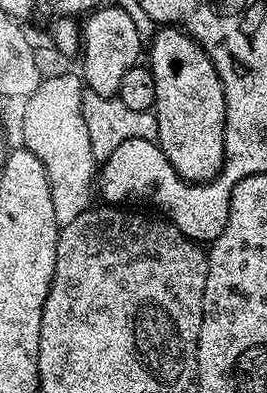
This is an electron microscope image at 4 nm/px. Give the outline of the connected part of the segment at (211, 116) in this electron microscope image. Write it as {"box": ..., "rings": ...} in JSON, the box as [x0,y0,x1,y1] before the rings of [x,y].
{"box":[147,26,225,184],"rings":[[[166,26],[158,29],[148,43],[147,65],[155,76],[152,113],[155,115],[157,145],[173,165],[173,173],[178,179],[189,184],[210,182],[225,164],[225,97],[215,64],[211,64],[211,56],[207,56],[205,49],[190,34],[176,26]]]}

